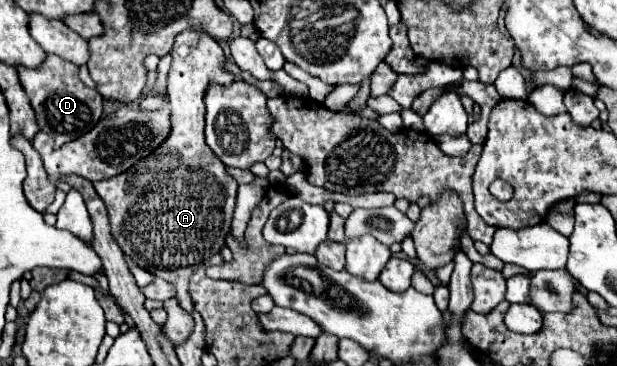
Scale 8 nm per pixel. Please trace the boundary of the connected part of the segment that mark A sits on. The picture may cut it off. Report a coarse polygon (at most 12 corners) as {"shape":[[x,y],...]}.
{"shape":[[210,34],[172,48],[168,140],[94,184],[140,268],[188,282],[224,246],[238,182],[204,142]]}

